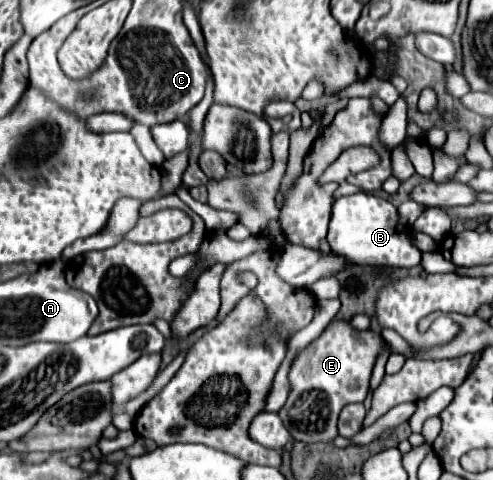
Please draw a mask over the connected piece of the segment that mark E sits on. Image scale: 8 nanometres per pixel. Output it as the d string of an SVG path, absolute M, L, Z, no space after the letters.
M332 320L326 326L326 330L318 336L318 340L314 340L314 344L308 344L302 352L298 352L298 356L290 364L290 372L288 372L290 396L278 412L290 436L300 442L332 442L338 436L336 422L340 410L350 402L364 402L364 398L368 396L368 382L372 368L376 364L376 358L384 350L390 350L390 344L382 338L380 332L372 332L372 330L360 332L352 328L350 322L346 320Z

